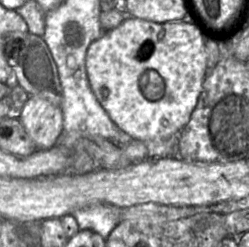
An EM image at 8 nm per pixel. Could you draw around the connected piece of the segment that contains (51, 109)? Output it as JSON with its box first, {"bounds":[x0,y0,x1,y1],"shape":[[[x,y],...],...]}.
{"bounds":[19,96,63,150],"shape":[[[30,96],[19,117],[37,150],[47,150],[55,146],[63,131],[61,106],[47,99]]]}

